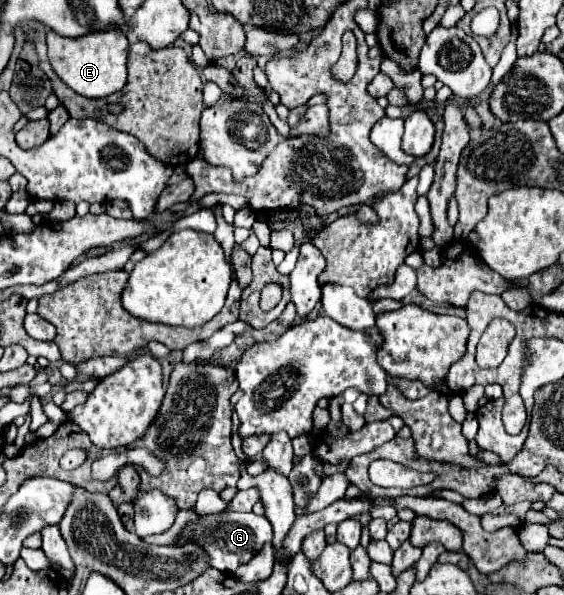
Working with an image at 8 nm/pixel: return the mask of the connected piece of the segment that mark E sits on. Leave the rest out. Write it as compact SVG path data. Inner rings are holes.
M108 29L80 39L68 39L54 31L48 31L46 41L48 41L48 59L54 73L78 95L88 99L108 97L126 85L128 37L122 29Z

